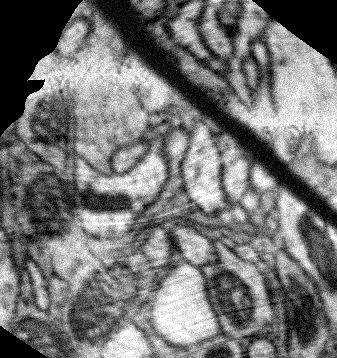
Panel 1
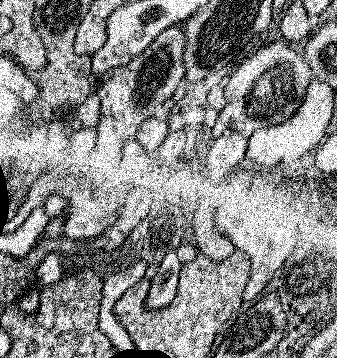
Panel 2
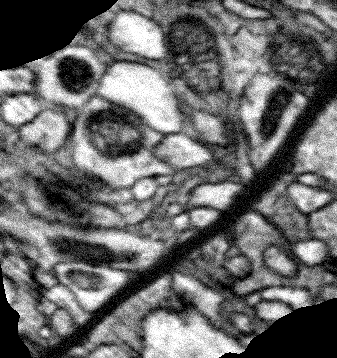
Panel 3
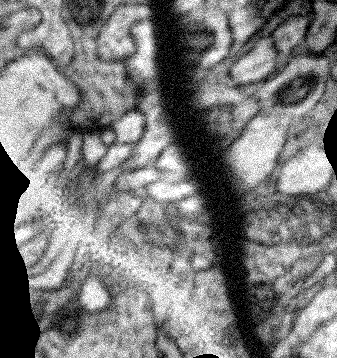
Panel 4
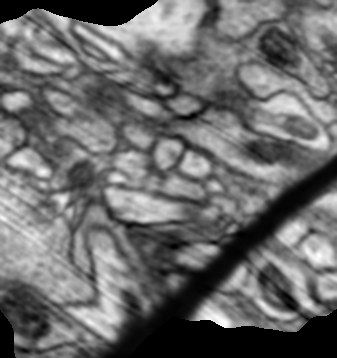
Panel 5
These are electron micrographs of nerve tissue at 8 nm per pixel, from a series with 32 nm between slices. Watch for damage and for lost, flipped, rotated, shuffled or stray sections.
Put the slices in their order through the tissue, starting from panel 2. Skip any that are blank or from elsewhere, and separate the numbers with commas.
2, 4, 5, 1, 3

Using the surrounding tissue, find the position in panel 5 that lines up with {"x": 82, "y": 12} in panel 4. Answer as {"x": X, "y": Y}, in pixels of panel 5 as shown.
{"x": 275, "y": 47}

